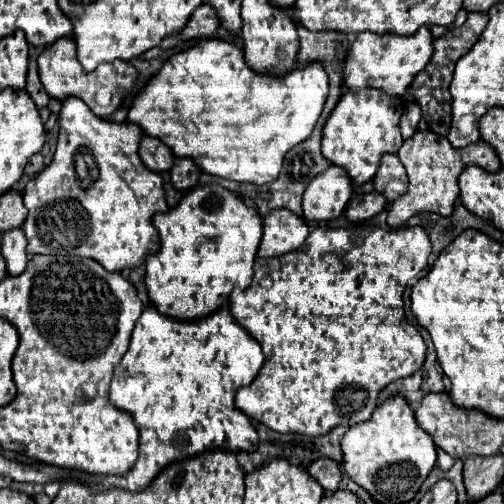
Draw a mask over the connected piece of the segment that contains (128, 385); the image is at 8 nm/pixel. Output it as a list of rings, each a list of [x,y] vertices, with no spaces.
[[[147,306],[131,336],[129,350],[125,352],[123,360],[115,366],[115,378],[111,382],[111,402],[133,414],[137,428],[139,428],[139,458],[131,472],[125,476],[93,476],[95,490],[103,488],[127,488],[127,490],[139,490],[149,486],[149,482],[163,470],[163,466],[181,460],[185,456],[195,456],[203,450],[247,450],[253,452],[259,444],[257,432],[245,412],[239,412],[235,408],[235,392],[241,386],[247,386],[253,382],[257,372],[261,370],[265,362],[265,356],[261,352],[261,344],[243,330],[235,318],[231,316],[231,310],[227,306],[215,310],[211,316],[203,316],[199,320],[175,320],[169,316],[163,316],[153,306]]]

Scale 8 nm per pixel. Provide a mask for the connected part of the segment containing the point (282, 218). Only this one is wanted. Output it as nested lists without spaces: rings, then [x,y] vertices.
[[[277,208],[275,212],[269,212],[263,218],[263,238],[261,238],[261,246],[259,246],[257,254],[259,254],[259,258],[273,258],[273,256],[293,252],[293,250],[303,246],[303,240],[307,236],[309,236],[309,226],[301,216],[295,216],[287,208]]]

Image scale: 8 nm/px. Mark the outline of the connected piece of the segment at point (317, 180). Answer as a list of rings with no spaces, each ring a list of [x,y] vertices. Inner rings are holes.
[[[331,164],[309,182],[303,194],[303,216],[307,220],[335,220],[343,214],[351,194],[351,180],[347,180],[343,168],[335,168],[335,164]]]

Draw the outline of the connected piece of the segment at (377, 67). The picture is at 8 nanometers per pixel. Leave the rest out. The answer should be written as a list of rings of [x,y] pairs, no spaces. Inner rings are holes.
[[[419,28],[415,36],[371,36],[371,32],[361,32],[345,58],[345,86],[351,90],[381,88],[391,96],[401,96],[415,74],[427,66],[427,60],[431,60],[431,44],[433,36],[429,28]]]

